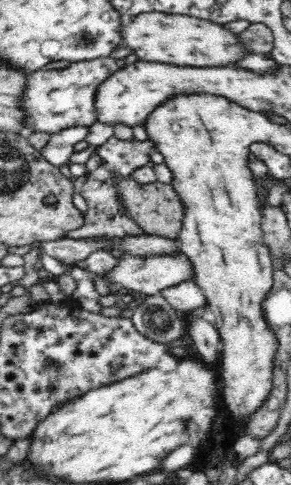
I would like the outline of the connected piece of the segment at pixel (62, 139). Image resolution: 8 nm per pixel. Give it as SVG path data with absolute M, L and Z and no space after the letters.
M73 126L68 128L68 130L62 130L58 134L50 135L47 146L40 150L42 157L58 169L68 167L69 176L72 179L83 176L86 173L85 166L72 164L69 161L75 152L75 144L84 141L88 132L88 126Z

